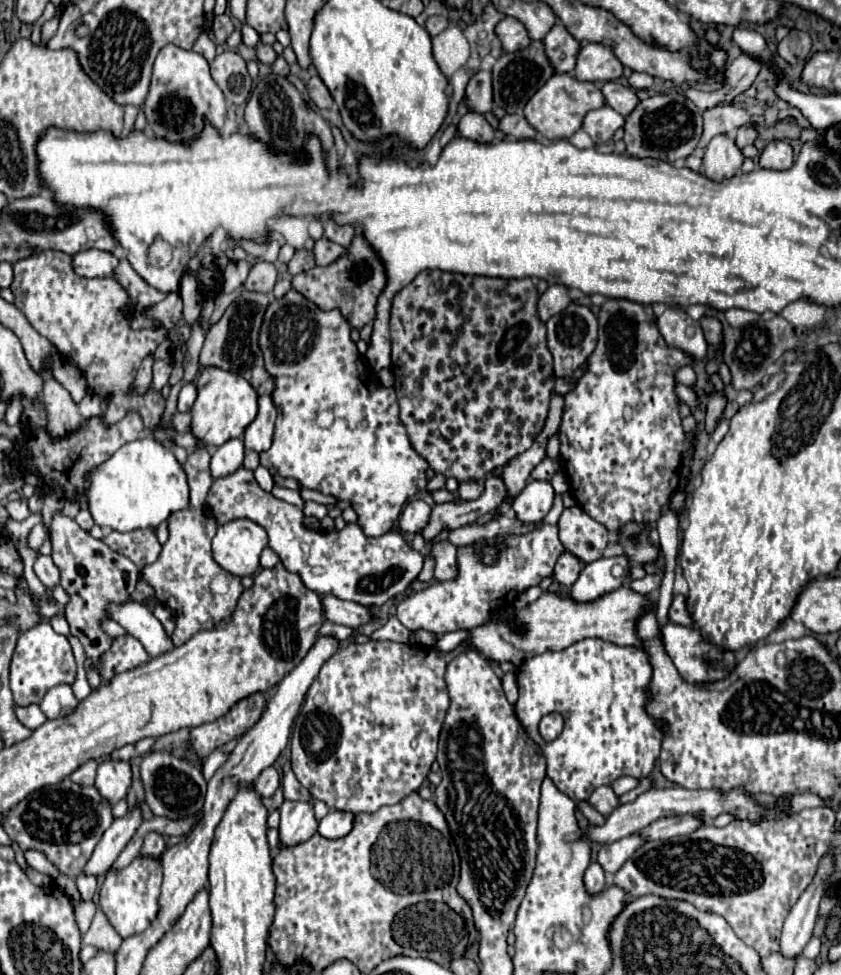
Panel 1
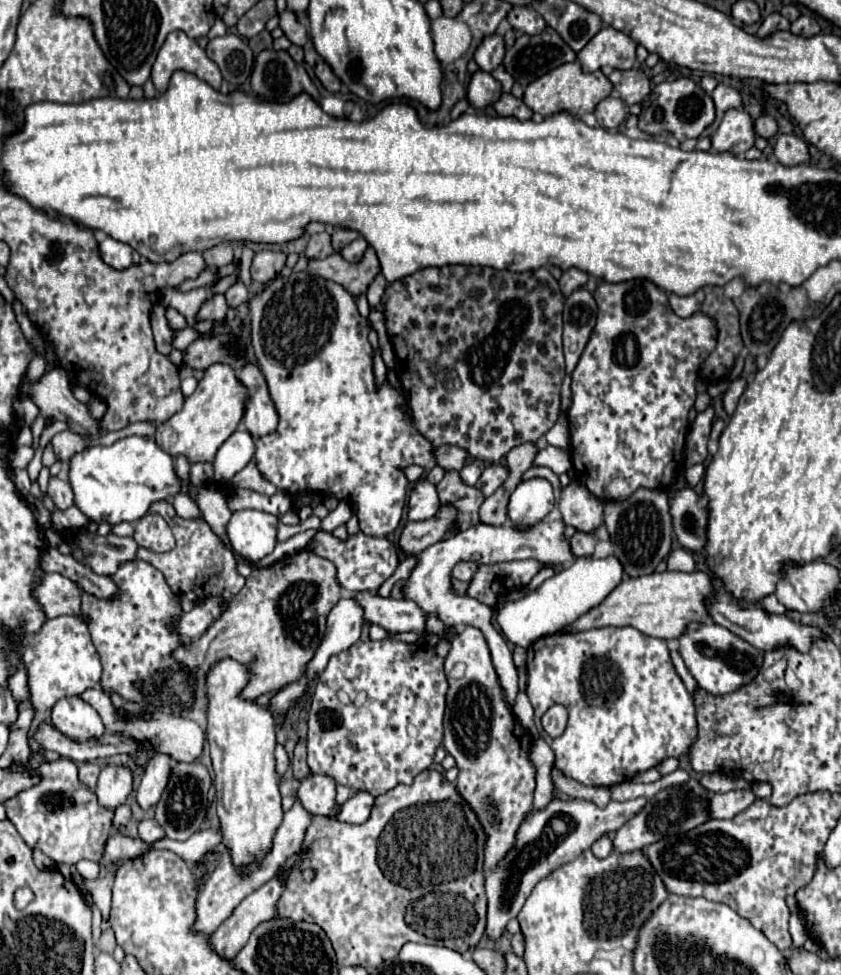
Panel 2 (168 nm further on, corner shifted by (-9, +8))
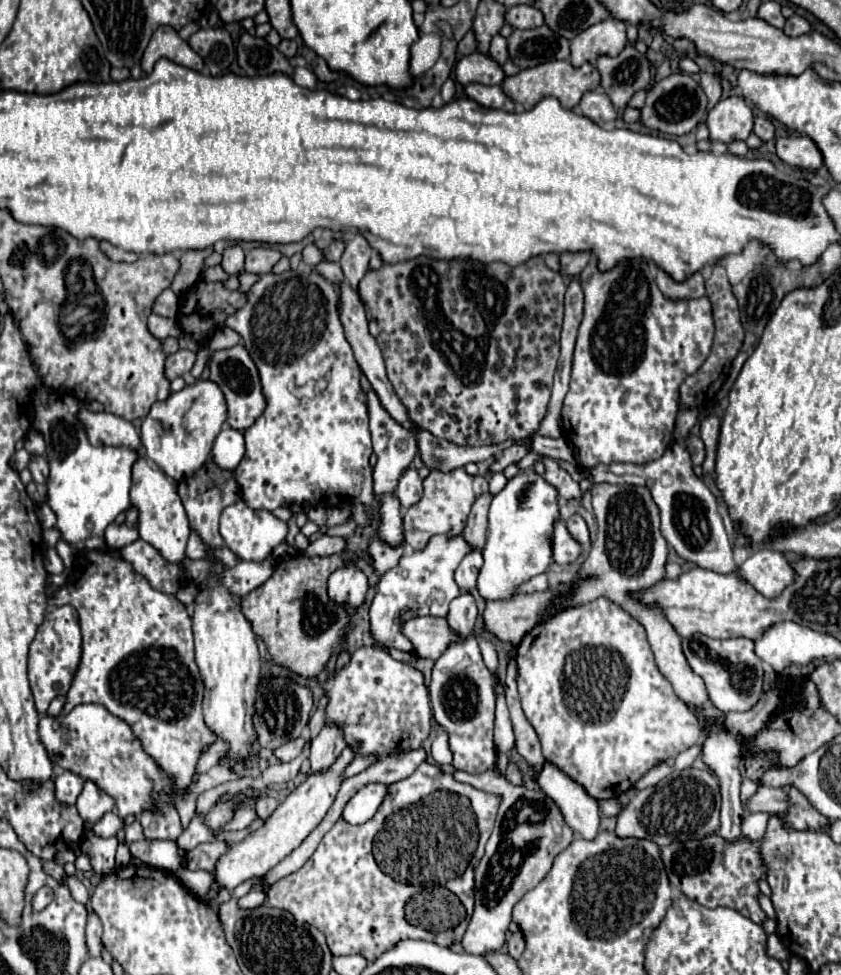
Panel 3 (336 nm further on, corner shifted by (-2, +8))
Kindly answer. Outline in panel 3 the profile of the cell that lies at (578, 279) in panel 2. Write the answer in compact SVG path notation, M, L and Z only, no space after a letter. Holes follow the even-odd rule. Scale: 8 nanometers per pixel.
M566 251L566 253L562 253L560 255L560 273L570 275L570 277L580 275L580 271L586 267L590 257L592 257L590 251L578 251L578 253Z

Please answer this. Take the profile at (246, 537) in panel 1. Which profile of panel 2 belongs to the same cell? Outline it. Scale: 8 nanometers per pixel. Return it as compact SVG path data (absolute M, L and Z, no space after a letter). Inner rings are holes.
M257 509L233 511L227 523L227 537L231 549L251 563L259 563L263 557L273 553L279 519L271 513Z

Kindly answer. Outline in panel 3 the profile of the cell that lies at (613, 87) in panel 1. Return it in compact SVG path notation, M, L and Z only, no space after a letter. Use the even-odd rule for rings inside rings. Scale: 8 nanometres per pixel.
M626 45L616 57L598 57L596 69L602 77L600 85L616 109L624 109L630 97L650 83L650 61L632 45Z

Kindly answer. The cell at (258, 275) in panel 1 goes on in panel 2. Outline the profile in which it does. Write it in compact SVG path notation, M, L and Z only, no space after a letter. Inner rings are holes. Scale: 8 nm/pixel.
M259 251L253 257L253 265L251 265L251 277L257 283L269 283L271 279L275 279L281 269L285 267L285 253L281 251Z

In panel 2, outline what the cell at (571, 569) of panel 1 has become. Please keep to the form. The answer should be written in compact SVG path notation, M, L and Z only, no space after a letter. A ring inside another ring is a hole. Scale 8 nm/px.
M577 531L577 533L571 537L569 545L571 545L571 553L573 553L573 557L593 555L595 539L593 539L593 535L591 535L591 533L581 533L581 531Z

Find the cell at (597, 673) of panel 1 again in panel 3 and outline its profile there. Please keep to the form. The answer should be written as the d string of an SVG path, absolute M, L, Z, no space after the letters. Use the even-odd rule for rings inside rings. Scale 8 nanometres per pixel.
M598 597L592 603L580 605L580 607L570 607L570 609L562 609L560 613L552 615L550 619L538 623L518 645L516 649L516 663L518 663L518 693L520 693L520 701L522 701L522 709L526 719L532 723L532 727L536 729L540 743L542 743L542 753L544 759L550 761L552 765L556 765L558 769L562 769L568 777L572 777L576 783L580 783L586 793L598 801L602 799L612 799L618 797L620 793L628 791L646 771L650 771L652 767L660 765L662 761L666 761L668 757L676 757L678 753L682 753L684 749L692 747L698 739L700 739L700 729L698 729L698 719L694 717L694 713L674 695L670 683L662 677L662 673L658 671L654 657L650 653L650 645L646 641L646 631L644 627L632 619L626 611L622 611L616 603L608 601L606 597Z

